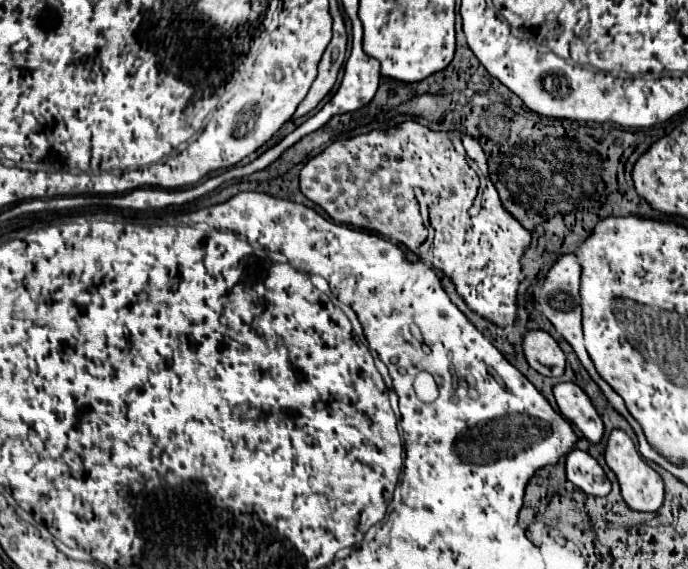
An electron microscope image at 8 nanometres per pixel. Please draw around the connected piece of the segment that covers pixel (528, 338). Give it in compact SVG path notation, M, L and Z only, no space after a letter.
M528 331L522 339L522 349L528 365L544 377L562 377L566 357L558 343L546 331Z

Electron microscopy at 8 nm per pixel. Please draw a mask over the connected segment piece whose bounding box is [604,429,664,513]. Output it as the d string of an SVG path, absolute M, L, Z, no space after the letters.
M614 429L610 433L606 449L604 449L604 459L606 459L606 465L610 467L610 471L616 475L618 483L620 483L620 491L622 491L624 503L632 511L646 511L646 513L650 513L650 511L656 511L662 505L662 501L664 501L664 483L662 483L660 475L646 465L646 461L636 451L632 439L624 431Z

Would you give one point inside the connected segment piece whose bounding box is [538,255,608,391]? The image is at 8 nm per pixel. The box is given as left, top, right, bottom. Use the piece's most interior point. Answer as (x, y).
(558, 301)

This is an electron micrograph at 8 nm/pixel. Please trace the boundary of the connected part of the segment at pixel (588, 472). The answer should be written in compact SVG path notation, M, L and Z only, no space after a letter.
M572 449L566 457L566 477L586 495L604 497L610 493L610 481L606 479L602 467L586 451Z

